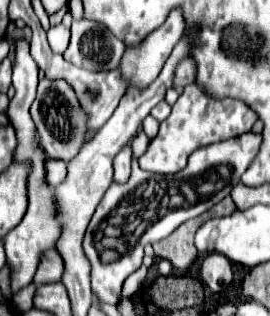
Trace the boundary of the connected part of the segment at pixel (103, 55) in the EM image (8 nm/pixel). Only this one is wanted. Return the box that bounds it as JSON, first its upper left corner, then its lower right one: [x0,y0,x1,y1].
[63,19,125,71]

